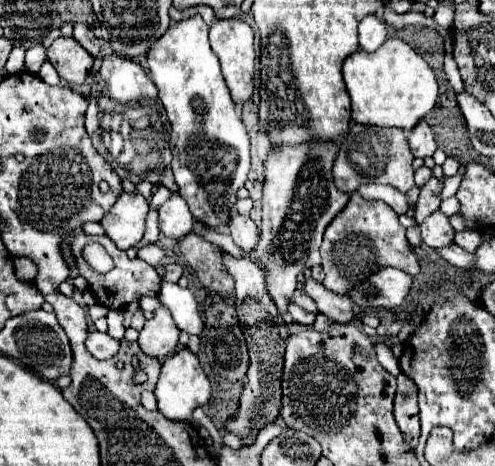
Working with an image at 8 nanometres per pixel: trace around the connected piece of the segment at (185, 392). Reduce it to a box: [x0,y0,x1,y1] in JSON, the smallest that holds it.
[154,346,212,422]

